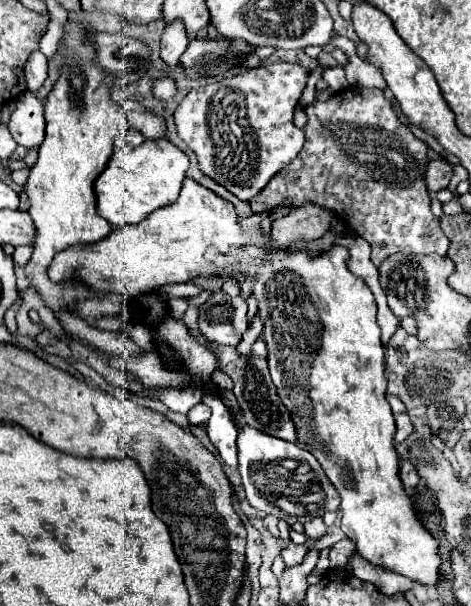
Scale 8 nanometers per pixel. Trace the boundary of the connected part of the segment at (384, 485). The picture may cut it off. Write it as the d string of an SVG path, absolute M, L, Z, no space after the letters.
M185 179L183 183L183 189L179 193L179 199L167 207L161 207L157 209L157 213L151 213L145 221L141 221L141 225L127 225L127 227L117 227L113 229L113 233L109 237L105 237L105 241L99 241L95 245L79 245L79 247L71 247L71 249L65 249L61 251L53 263L51 263L51 269L49 269L49 277L51 281L63 281L65 277L81 277L81 281L97 291L103 291L103 293L121 293L121 295L139 295L143 291L153 291L157 289L159 285L165 285L165 283L159 283L159 281L171 281L171 283L189 283L201 275L217 275L217 277L225 277L225 279L253 279L253 297L257 299L259 303L259 317L263 319L263 341L267 343L267 361L269 361L269 371L271 371L271 379L277 387L277 393L281 397L281 401L285 403L285 407L289 409L291 417L293 417L293 423L295 423L295 429L297 429L297 439L299 439L299 445L303 445L309 453L313 453L317 457L317 461L321 463L325 475L329 477L329 481L335 485L335 489L339 491L341 495L341 529L343 533L355 543L357 547L357 553L361 557L365 557L369 563L373 565L383 565L385 569L393 569L409 579L415 579L419 583L425 583L425 585L435 585L437 583L437 571L439 571L439 555L437 555L437 541L429 535L429 531L421 525L421 521L417 519L415 511L413 511L413 501L411 497L403 491L403 485L401 485L401 479L399 479L399 461L397 461L397 453L395 453L395 447L393 447L393 433L395 433L395 421L393 421L393 413L391 413L391 407L385 399L385 389L387 389L387 379L385 379L385 355L383 355L383 343L381 343L381 329L375 321L375 301L373 301L373 293L367 289L367 285L355 277L353 273L349 273L349 267L347 267L347 261L349 261L349 251L345 251L343 247L339 245L331 245L327 251L323 253L317 253L317 255L311 255L307 249L299 249L299 245L289 245L289 249L267 249L265 245L271 241L271 233L263 233L261 227L255 227L251 233L245 233L241 223L239 223L239 217L237 217L237 211L233 207L233 203L229 203L227 199L215 195L211 189L203 187L201 183L197 181L189 181Z

